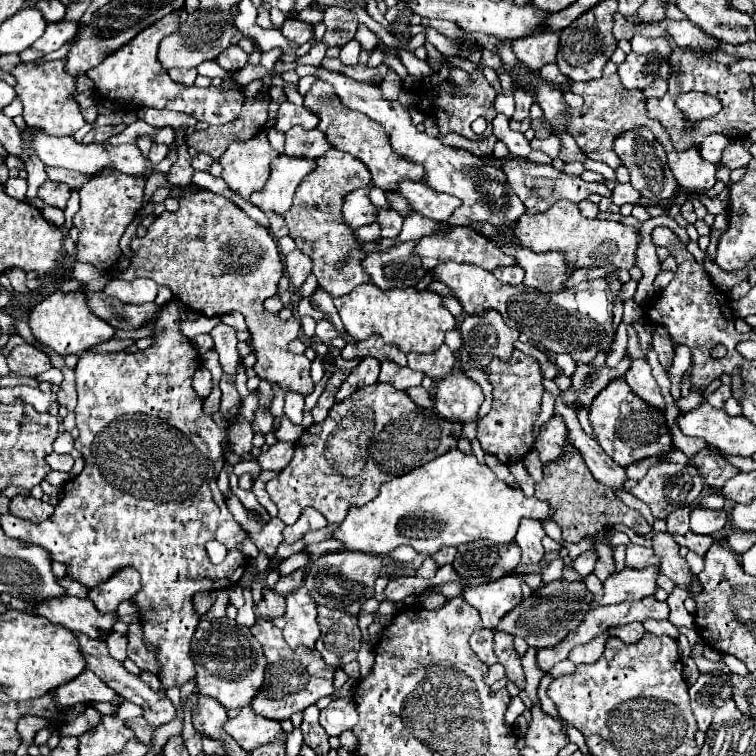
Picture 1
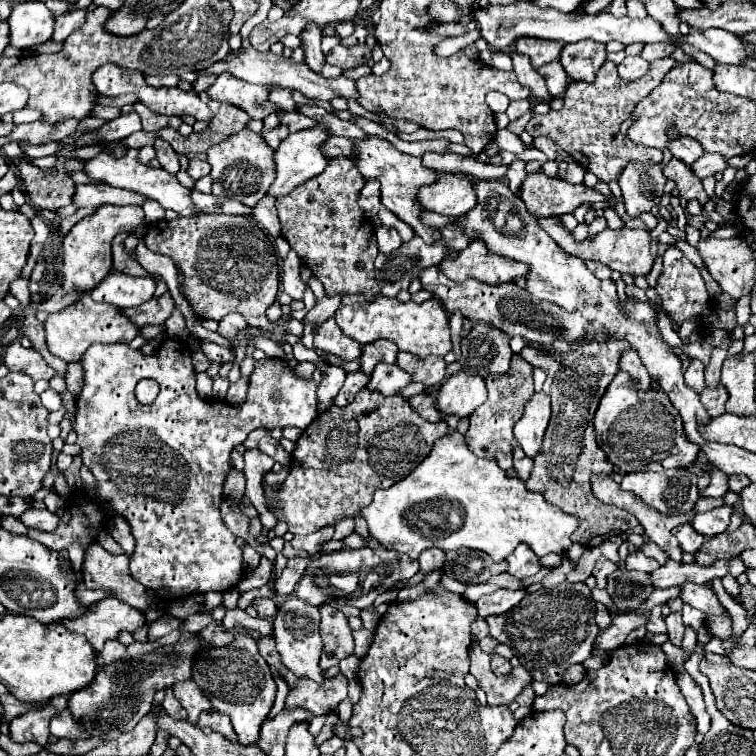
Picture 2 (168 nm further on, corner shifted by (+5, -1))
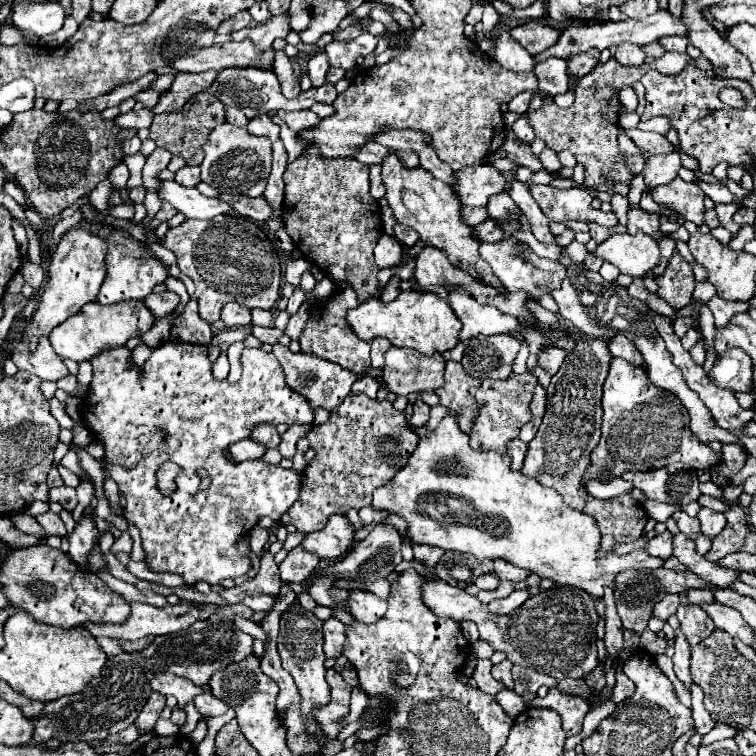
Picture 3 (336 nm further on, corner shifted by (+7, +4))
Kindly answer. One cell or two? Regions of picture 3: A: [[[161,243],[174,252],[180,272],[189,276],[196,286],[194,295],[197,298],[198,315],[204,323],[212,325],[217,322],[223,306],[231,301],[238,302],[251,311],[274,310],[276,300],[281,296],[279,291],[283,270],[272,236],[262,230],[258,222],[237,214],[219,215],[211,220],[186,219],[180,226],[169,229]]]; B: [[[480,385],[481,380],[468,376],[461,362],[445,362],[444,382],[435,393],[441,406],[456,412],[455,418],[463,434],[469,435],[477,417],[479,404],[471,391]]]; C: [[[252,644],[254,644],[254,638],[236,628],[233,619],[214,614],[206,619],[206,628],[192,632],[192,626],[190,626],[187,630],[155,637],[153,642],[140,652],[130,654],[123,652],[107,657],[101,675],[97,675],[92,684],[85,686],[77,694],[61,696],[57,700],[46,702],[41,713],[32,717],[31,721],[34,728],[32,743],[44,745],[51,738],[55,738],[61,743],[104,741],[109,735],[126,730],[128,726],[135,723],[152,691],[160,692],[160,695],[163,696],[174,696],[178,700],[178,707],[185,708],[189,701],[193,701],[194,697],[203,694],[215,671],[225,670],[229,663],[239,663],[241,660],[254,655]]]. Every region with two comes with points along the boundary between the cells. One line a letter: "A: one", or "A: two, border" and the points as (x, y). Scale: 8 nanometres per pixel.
A: one
B: one
C: two, border (203, 689), (175, 672), (157, 670), (149, 682), (152, 690)

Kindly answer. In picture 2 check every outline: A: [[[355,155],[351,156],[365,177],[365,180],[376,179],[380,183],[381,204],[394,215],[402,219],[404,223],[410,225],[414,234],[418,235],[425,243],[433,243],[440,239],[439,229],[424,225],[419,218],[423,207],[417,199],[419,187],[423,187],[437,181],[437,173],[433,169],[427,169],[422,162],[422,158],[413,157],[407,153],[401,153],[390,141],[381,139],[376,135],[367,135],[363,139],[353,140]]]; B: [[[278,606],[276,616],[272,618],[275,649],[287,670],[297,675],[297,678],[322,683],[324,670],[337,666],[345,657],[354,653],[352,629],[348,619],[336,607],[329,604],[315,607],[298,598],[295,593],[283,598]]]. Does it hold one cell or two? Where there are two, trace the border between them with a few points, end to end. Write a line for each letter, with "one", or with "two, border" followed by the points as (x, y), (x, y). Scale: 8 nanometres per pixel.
A: one
B: two, border (318, 607), (320, 615), (318, 627), (322, 644), (318, 665), (323, 670)

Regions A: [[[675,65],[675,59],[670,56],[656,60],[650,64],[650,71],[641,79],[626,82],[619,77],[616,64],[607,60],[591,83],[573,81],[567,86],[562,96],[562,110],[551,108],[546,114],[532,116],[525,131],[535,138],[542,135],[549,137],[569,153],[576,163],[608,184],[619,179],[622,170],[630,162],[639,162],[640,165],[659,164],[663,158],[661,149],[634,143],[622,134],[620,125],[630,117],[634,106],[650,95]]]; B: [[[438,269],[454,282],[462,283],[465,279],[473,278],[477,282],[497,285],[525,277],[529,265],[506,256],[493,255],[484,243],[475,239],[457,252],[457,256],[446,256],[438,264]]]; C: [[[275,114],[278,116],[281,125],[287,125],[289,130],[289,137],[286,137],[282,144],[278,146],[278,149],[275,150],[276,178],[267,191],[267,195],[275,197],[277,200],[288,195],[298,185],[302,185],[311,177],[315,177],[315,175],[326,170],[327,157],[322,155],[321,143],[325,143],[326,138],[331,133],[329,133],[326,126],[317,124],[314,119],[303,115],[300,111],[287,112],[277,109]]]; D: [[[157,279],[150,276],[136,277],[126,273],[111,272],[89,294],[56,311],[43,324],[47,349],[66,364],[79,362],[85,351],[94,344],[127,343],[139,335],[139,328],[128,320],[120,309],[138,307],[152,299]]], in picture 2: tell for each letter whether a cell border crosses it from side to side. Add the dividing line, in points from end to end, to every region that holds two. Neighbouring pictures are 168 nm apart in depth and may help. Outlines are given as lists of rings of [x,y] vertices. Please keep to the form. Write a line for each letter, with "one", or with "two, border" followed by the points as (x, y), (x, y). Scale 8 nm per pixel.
A: one
B: one
C: two, border (316, 125), (302, 129), (289, 134)
D: two, border (88, 294), (95, 300), (108, 302), (119, 309)

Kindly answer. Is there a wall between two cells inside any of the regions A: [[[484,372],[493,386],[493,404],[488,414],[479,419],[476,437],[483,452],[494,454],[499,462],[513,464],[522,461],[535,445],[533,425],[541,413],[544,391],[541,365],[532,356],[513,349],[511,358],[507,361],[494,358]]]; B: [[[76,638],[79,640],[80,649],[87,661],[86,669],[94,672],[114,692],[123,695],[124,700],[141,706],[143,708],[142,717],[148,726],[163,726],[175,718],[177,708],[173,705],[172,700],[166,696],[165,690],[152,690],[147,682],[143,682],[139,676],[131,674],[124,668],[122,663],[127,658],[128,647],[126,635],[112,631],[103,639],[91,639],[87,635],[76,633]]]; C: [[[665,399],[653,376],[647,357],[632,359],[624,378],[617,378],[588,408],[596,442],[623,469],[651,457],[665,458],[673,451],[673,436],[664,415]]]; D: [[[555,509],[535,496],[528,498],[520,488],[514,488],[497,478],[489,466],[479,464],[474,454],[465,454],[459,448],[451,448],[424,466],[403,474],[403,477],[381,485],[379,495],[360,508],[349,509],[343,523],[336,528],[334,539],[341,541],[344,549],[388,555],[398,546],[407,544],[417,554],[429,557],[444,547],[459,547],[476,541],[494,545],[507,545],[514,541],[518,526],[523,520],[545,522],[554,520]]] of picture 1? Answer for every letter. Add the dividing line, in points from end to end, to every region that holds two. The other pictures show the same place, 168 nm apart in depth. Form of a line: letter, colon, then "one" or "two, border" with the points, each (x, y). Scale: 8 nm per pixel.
A: one
B: two, border (103, 639), (108, 652), (122, 662)
C: two, border (624, 378), (626, 384), (635, 393), (663, 411)
D: one

